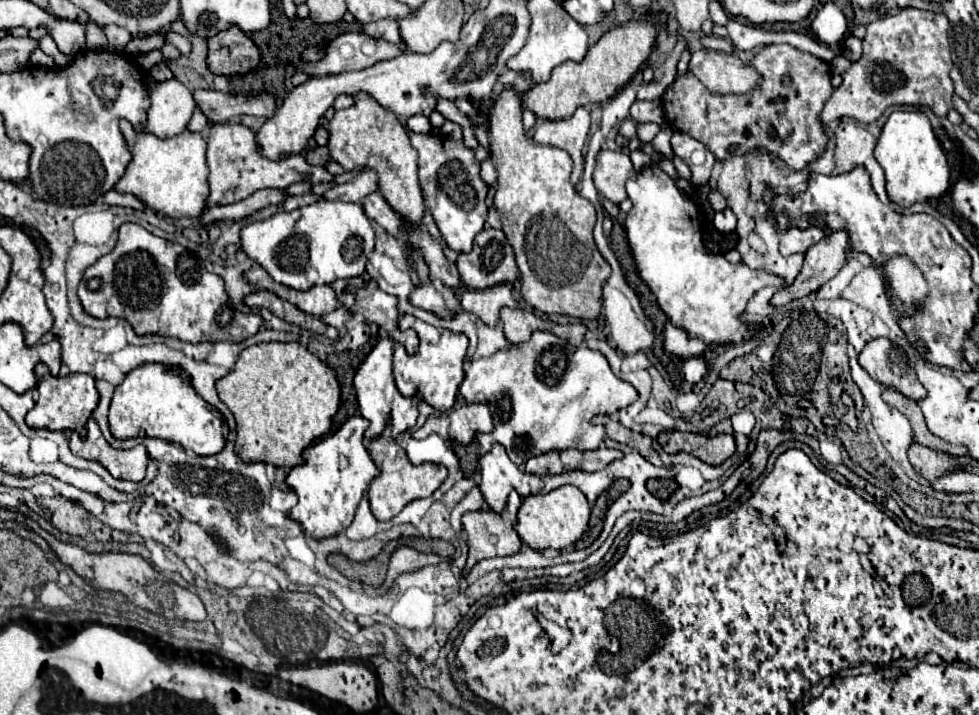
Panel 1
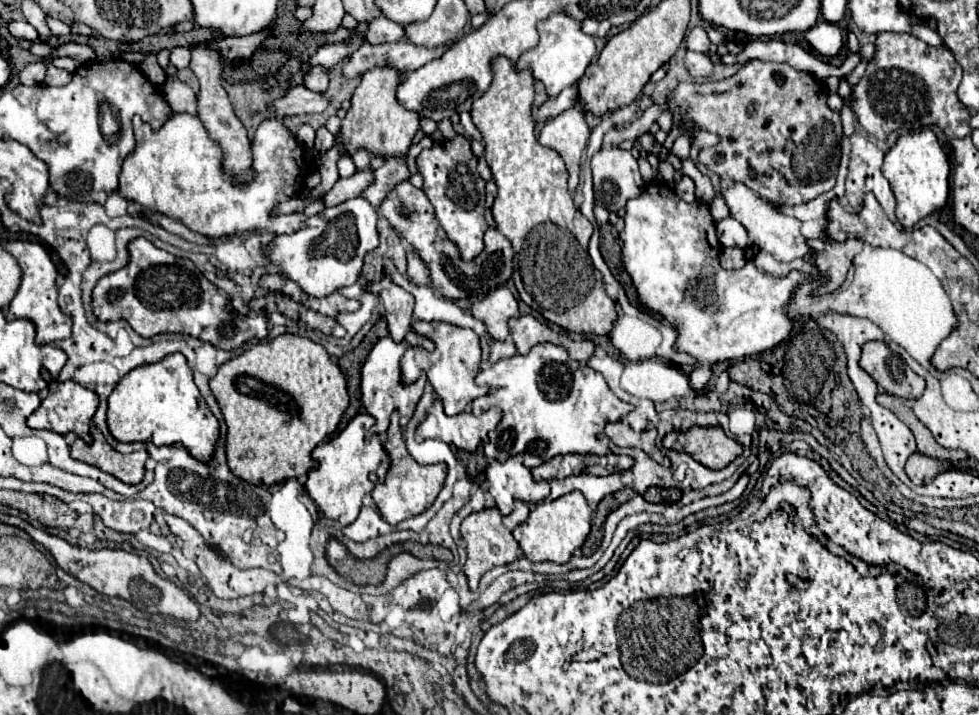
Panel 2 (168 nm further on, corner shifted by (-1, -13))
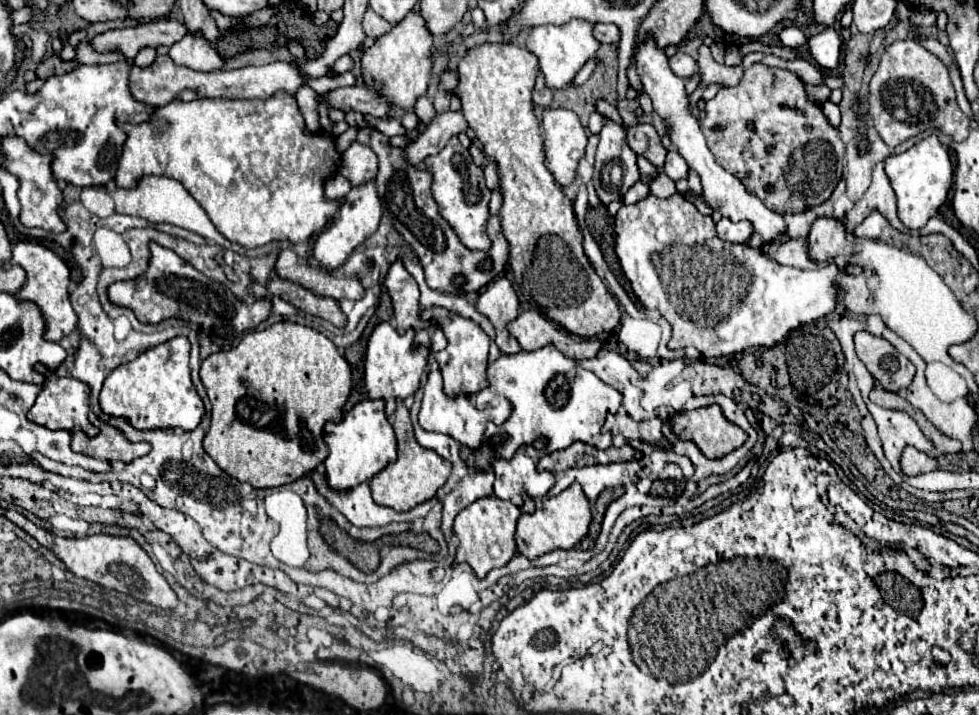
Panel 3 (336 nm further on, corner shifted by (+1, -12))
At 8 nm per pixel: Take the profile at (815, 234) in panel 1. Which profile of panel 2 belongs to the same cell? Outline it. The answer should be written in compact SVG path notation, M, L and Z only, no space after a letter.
M734 181L734 183L726 185L724 193L722 193L722 199L726 201L726 205L730 209L730 217L738 219L746 227L746 231L750 235L750 241L754 245L758 245L760 249L768 251L774 259L778 259L778 261L794 261L794 259L804 257L808 253L808 243L800 233L800 221L776 211L774 205L760 199L744 183Z

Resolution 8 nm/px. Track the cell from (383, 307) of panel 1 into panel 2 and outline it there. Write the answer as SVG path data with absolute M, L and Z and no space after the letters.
M384 277L374 291L384 301L384 315L388 319L388 329L392 339L400 341L412 329L412 309L414 309L414 295L404 291L400 285L392 281L392 277Z

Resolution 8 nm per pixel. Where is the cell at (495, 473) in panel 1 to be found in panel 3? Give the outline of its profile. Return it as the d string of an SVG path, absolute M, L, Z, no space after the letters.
M520 448L512 460L500 458L492 466L496 474L494 494L500 500L508 500L518 508L522 506L524 494L530 498L542 498L554 486L552 472L538 472L534 460L526 456L524 448Z

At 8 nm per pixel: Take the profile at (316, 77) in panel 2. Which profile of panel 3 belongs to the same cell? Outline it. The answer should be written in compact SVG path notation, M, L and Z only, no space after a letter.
M304 84L298 92L296 92L296 102L298 102L298 106L300 106L300 112L302 112L302 116L304 116L304 120L306 120L306 128L312 132L312 134L316 134L316 132L320 132L320 126L318 126L318 102L316 102L316 92L308 86L308 84Z

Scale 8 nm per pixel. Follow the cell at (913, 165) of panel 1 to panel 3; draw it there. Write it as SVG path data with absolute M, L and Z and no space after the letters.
M932 134L912 148L908 148L902 154L888 156L884 160L886 176L890 178L890 184L898 198L898 218L904 222L906 228L918 230L922 228L946 202L948 190L952 186L952 162L946 152L946 148L940 144L940 140Z

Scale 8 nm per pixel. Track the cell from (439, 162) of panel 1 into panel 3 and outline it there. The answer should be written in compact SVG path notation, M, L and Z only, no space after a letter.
M452 136L446 148L436 156L428 156L424 164L426 164L426 170L432 172L434 176L432 194L438 204L438 212L454 228L460 242L470 250L488 250L490 240L486 236L486 220L488 220L490 190L484 186L484 174L474 164L468 148L464 148L460 140Z

